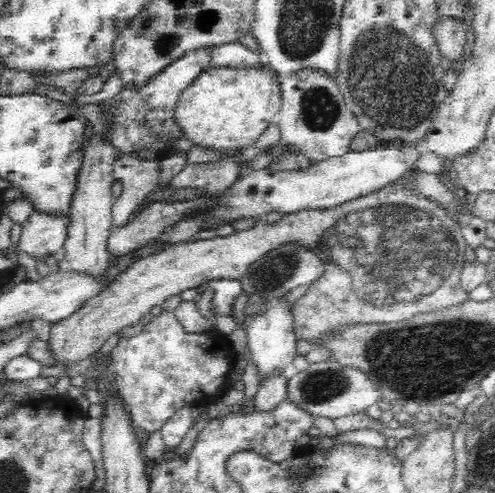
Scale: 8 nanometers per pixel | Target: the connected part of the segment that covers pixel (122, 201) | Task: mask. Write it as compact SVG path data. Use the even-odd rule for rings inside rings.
M124 153L113 168L113 177L120 180L122 194L112 206L113 225L125 225L138 211L150 192L160 186L159 161L145 160L143 154Z

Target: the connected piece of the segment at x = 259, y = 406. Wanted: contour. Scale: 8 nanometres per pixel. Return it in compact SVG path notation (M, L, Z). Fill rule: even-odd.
M274 370L270 376L259 380L254 408L263 412L274 410L282 400L287 398L288 382L289 379L284 376L283 370Z

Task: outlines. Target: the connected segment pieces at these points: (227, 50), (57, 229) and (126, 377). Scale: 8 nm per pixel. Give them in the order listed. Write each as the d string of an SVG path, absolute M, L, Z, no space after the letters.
M227 42L209 47L209 66L212 68L258 67L265 59L261 53L250 50L238 42Z
M35 208L20 224L22 230L16 248L40 260L62 252L68 238L69 224L70 217L66 213L48 213Z
M163 310L159 316L152 317L151 322L144 326L140 334L128 340L121 339L114 346L108 360L116 374L117 393L127 404L134 427L152 434L160 431L178 410L188 406L198 412L219 400L230 388L228 372L232 368L235 356L230 340L224 334L213 330L187 333L172 311Z

